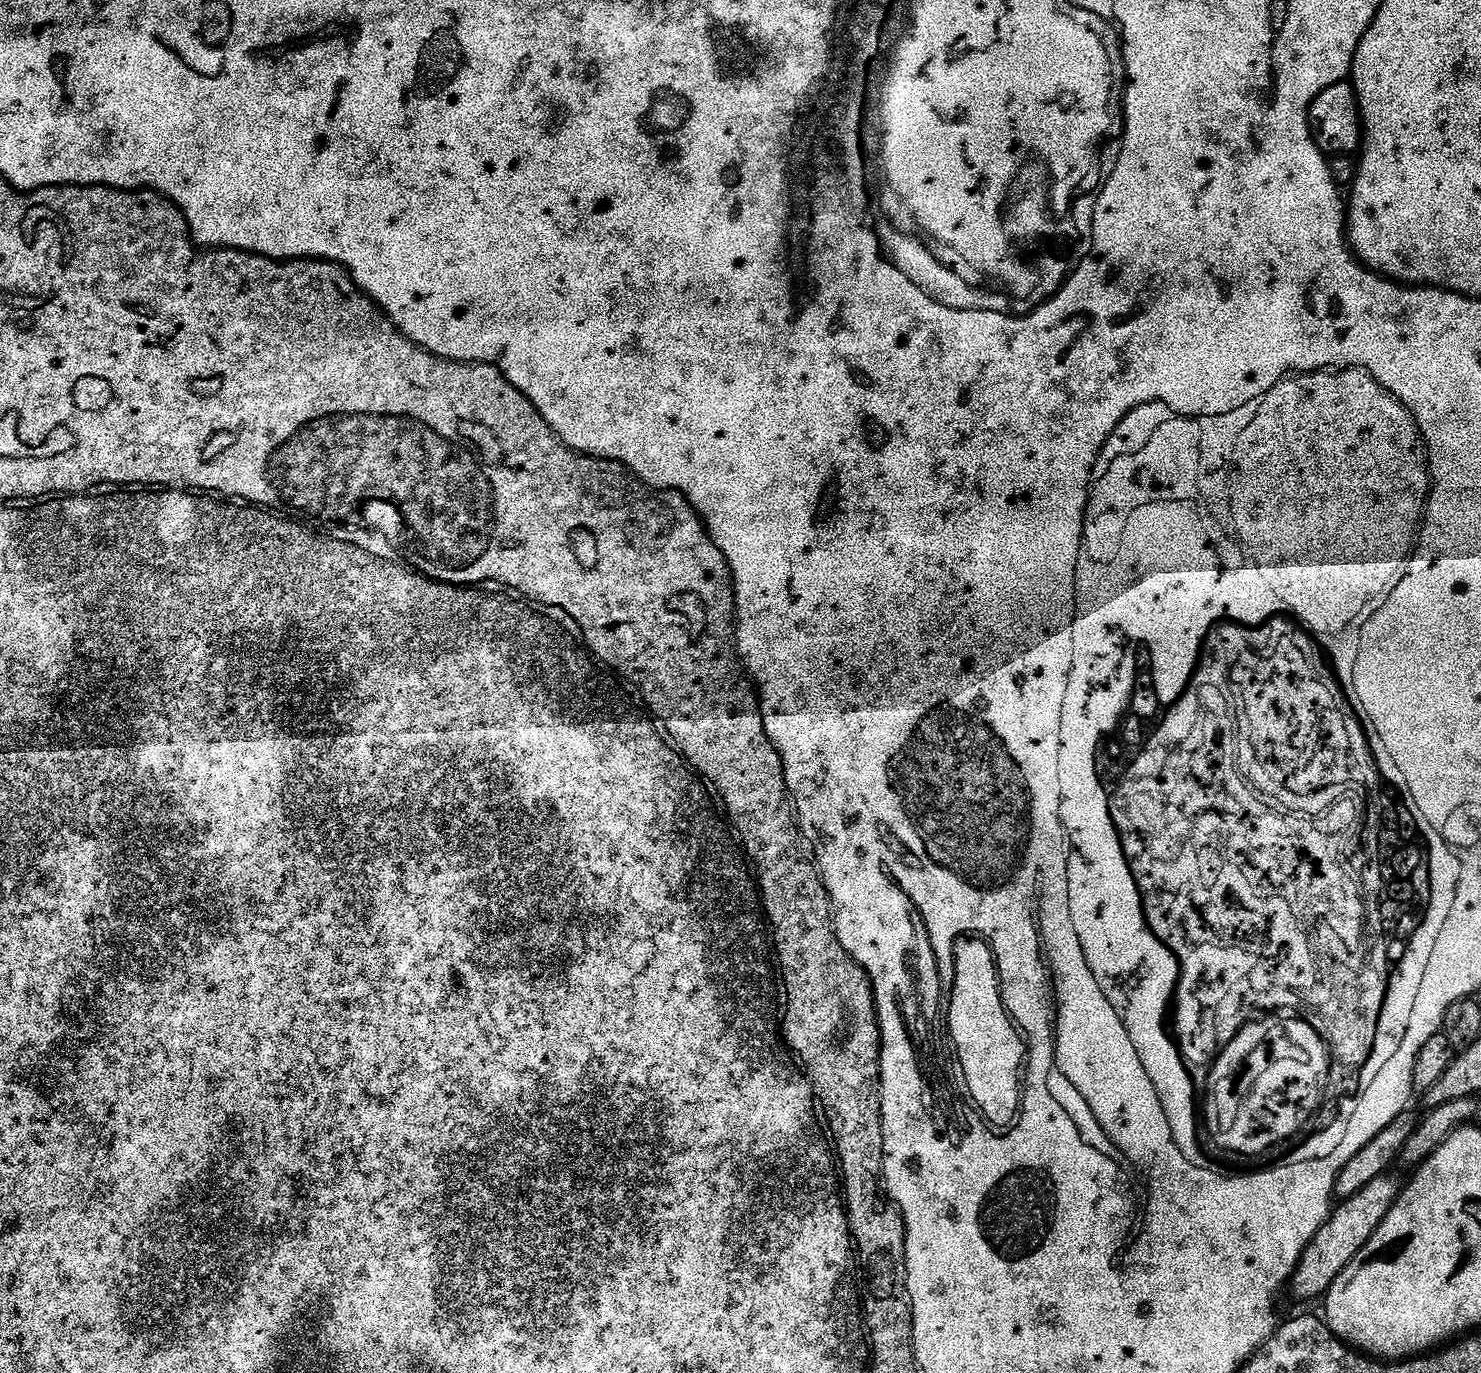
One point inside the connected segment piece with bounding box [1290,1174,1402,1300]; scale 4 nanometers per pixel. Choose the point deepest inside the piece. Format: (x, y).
(1351, 1224)

